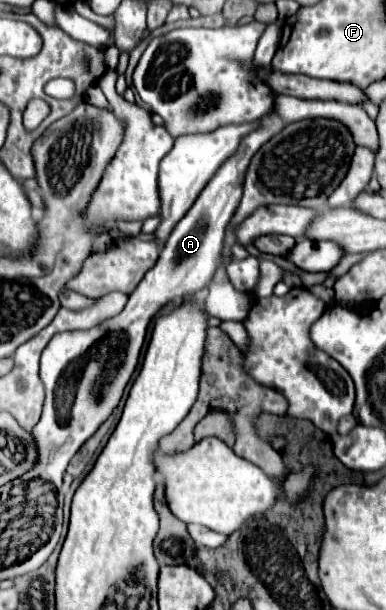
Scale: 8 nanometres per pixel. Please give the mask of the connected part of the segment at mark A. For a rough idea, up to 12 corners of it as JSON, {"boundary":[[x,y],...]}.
{"boundary":[[264,125],[216,171],[126,307],[40,359],[40,461],[62,475],[120,403],[152,317],[204,289]]}

